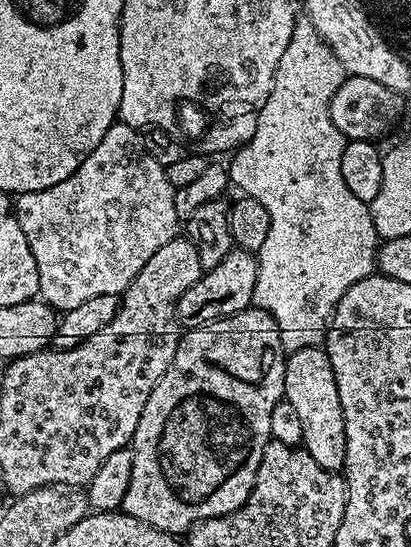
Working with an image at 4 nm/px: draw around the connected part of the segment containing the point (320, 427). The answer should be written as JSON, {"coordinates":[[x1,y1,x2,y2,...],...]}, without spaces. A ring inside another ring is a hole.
{"coordinates":[[323,346,303,347,297,351,291,352,284,360,284,399,290,405,294,405,295,412,298,413,299,423,302,424,302,447,303,450,310,453,310,457,314,457,314,461,318,461,318,465,322,465,322,469,327,471,343,472,344,462,346,461,346,421,342,417,342,401,338,401,338,381,334,381,334,369,330,365,330,357]]}

